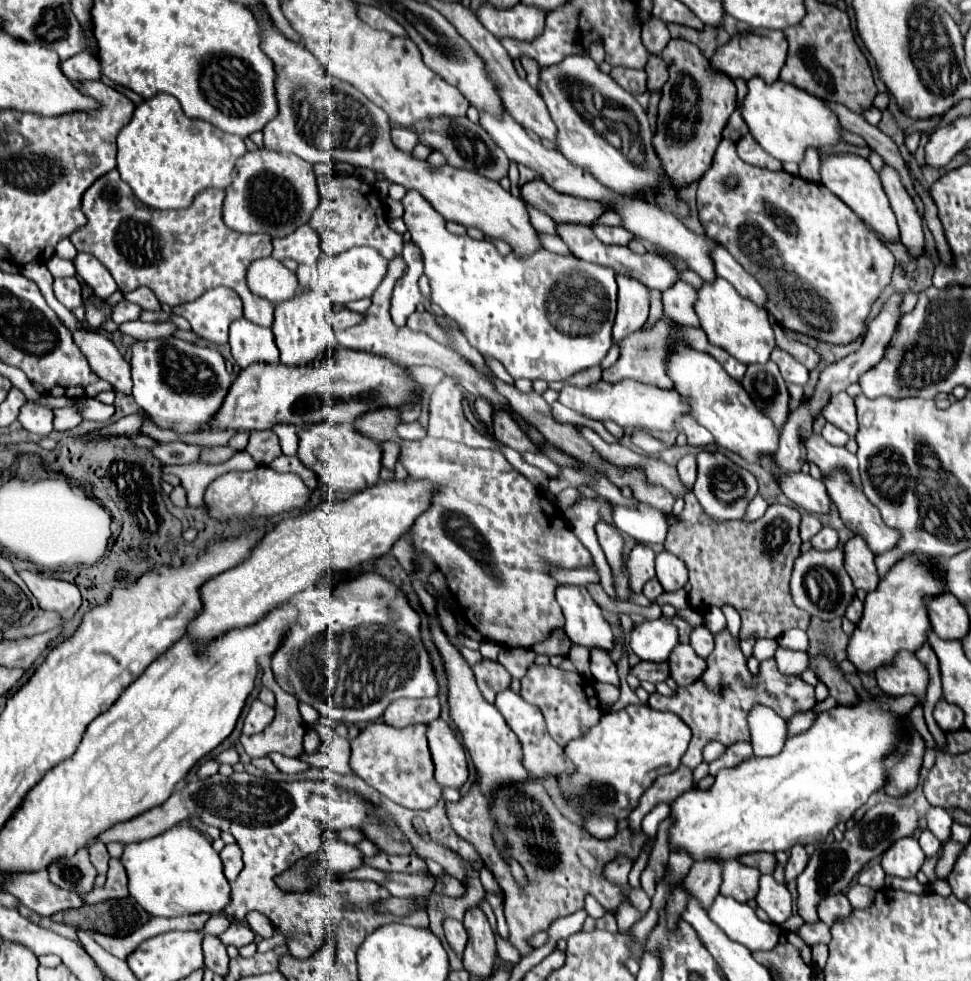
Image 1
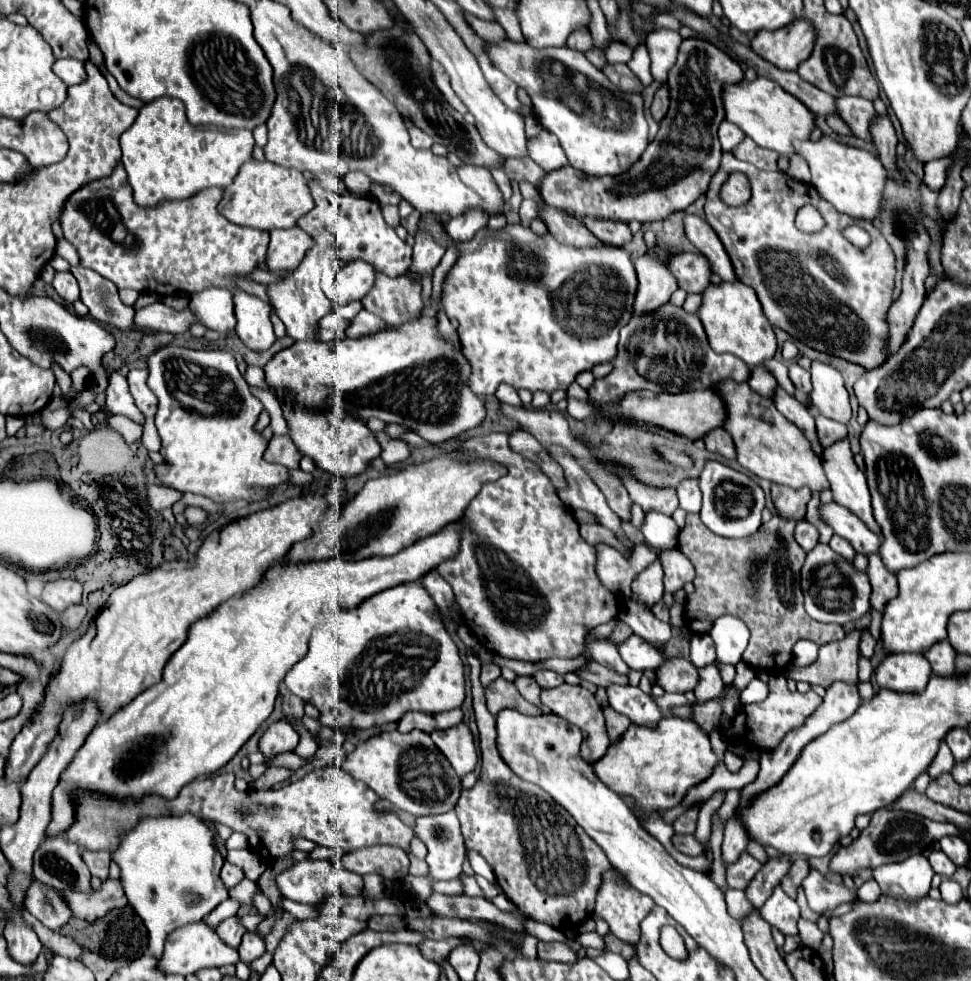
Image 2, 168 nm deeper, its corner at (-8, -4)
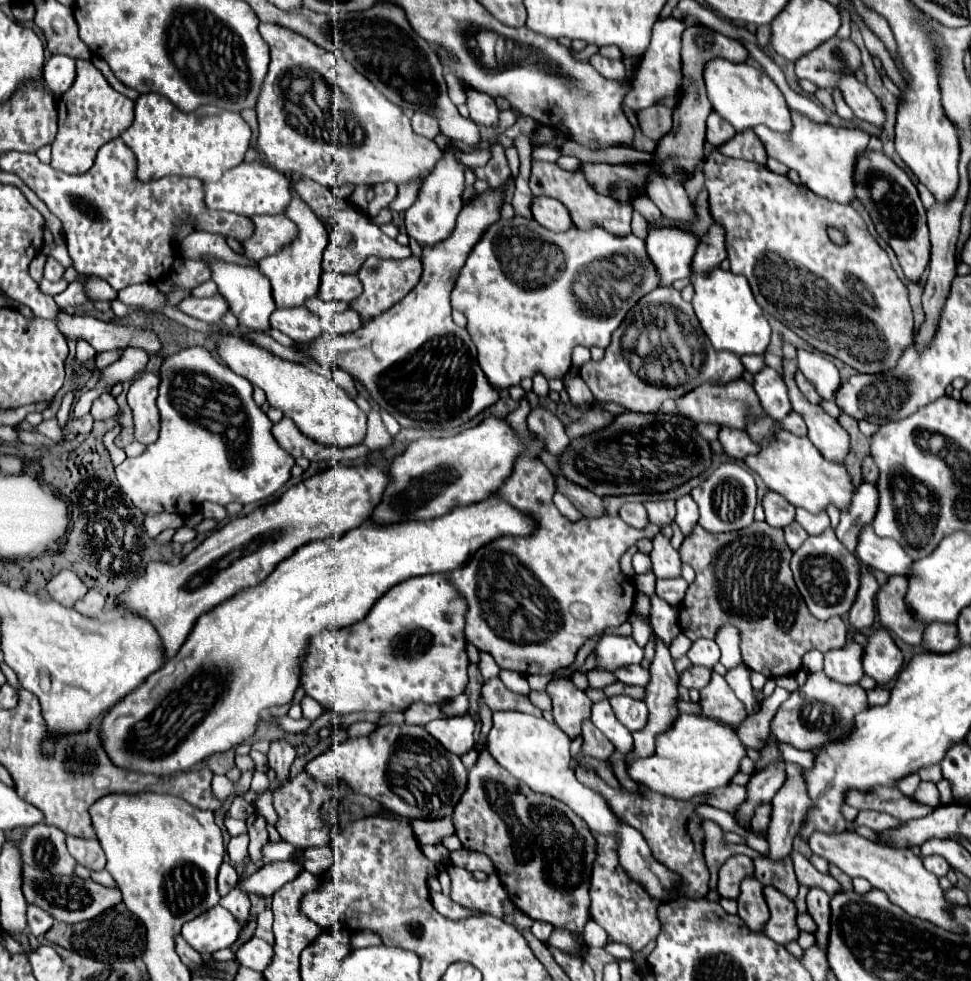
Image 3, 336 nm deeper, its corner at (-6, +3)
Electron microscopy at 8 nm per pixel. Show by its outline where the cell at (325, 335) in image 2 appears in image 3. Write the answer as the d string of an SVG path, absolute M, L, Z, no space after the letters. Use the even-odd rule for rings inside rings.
M306 307L276 309L270 317L270 325L280 329L282 333L286 333L296 343L316 339L318 335L324 333L322 319L314 313L310 313Z

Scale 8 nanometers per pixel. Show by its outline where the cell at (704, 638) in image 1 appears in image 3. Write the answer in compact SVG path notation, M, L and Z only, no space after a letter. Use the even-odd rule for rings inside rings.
M696 639L688 651L692 665L702 665L712 669L714 663L720 659L720 649L714 639Z

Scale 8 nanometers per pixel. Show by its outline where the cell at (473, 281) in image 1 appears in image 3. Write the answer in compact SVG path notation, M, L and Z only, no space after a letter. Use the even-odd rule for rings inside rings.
M514 215L512 219L504 221L496 221L492 223L484 235L480 237L480 241L474 245L474 249L470 251L466 265L460 271L460 277L452 289L452 307L462 311L464 317L468 319L466 329L478 349L478 363L486 375L486 379L490 381L490 385L498 387L498 389L506 389L512 385L518 385L524 377L534 377L534 375L544 375L548 381L550 379L564 379L564 375L568 373L570 365L572 365L572 349L582 345L582 347L602 347L606 349L610 345L610 335L618 329L618 325L622 323L622 319L626 317L626 313L634 307L634 303L638 303L638 299L646 293L650 293L654 287L658 285L658 277L654 275L654 267L650 267L650 261L646 259L646 247L644 241L638 239L636 235L626 235L626 237L616 237L610 235L606 231L602 231L602 227L594 227L590 231L580 231L576 227L564 231L564 233L554 233L548 231L546 227L540 227L534 219L524 219Z

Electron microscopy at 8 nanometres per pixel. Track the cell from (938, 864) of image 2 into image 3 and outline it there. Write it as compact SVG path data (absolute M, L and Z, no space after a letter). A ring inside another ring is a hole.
M930 855L930 857L924 857L922 861L924 861L924 867L928 871L932 871L936 877L944 877L950 871L948 861L944 857L940 857L940 855Z

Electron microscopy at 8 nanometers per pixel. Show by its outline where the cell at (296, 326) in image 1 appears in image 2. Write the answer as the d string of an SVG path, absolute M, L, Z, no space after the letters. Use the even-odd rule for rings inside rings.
M312 248L306 252L306 256L298 268L290 270L280 280L268 284L270 304L274 306L276 316L284 322L288 336L294 340L314 340L316 322L332 310L330 300L326 298L326 294L320 288L320 274L322 274L322 270L320 270L320 262L318 262L318 252Z

